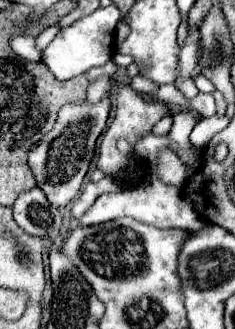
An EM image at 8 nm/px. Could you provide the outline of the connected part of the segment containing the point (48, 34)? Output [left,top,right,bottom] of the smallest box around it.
[36,25,60,51]

